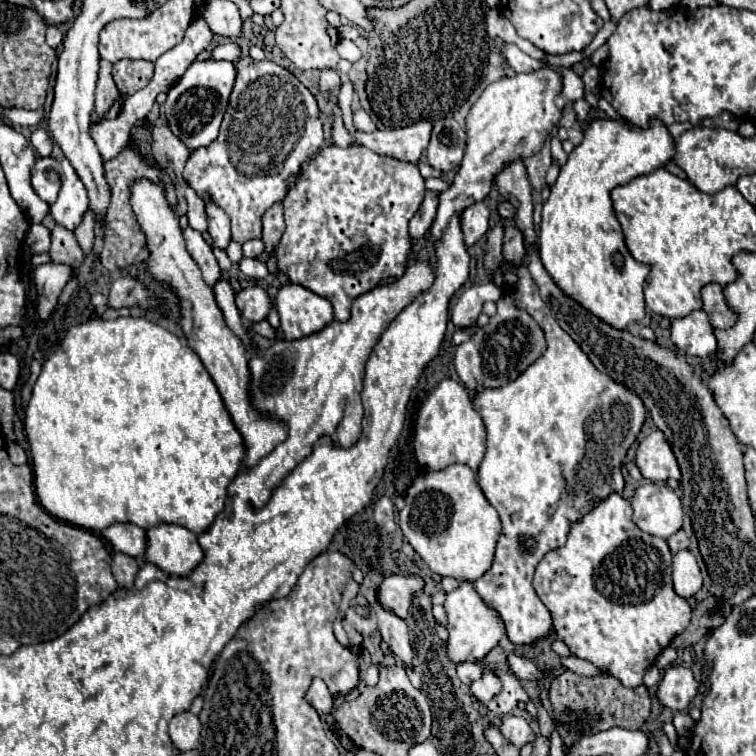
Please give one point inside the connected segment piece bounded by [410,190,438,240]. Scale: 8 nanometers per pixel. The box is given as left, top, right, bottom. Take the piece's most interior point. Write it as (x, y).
(420, 224)

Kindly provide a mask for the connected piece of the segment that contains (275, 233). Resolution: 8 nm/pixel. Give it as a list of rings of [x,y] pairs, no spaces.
[[[274,204],[272,208],[268,208],[262,216],[262,242],[264,242],[264,250],[260,256],[256,256],[256,260],[266,262],[272,254],[274,248],[280,242],[280,236],[284,232],[284,218],[282,218],[282,204]]]

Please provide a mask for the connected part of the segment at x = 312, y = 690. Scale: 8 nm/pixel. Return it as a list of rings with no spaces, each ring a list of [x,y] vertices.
[[[314,678],[312,680],[312,686],[308,688],[308,702],[318,710],[318,712],[330,712],[334,708],[334,698],[328,690],[328,686],[320,680],[320,678]]]

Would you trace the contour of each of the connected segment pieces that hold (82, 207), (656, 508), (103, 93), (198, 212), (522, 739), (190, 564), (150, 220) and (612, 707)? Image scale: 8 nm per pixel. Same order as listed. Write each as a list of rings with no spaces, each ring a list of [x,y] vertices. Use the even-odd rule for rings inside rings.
[[[66,158],[62,160],[62,170],[64,170],[64,182],[58,200],[50,206],[50,214],[64,228],[76,230],[84,212],[88,210],[88,192],[80,176],[76,176],[76,170]]]
[[[654,482],[642,484],[634,494],[632,508],[636,526],[652,536],[668,538],[682,526],[682,502],[668,486]]]
[[[100,60],[100,78],[96,86],[96,114],[102,118],[118,98],[118,88],[112,80],[112,64]]]
[[[186,184],[186,200],[188,200],[188,220],[190,220],[190,226],[194,230],[200,230],[200,232],[207,231],[207,215],[204,212],[204,202],[202,198],[196,196],[196,192],[192,192],[192,186]]]
[[[512,714],[510,716],[504,716],[504,720],[498,726],[498,730],[516,748],[522,748],[526,742],[532,742],[534,740],[534,734],[532,734],[532,728],[530,728],[528,720],[526,718],[520,718],[520,716],[512,716]]]
[[[158,524],[146,532],[146,562],[176,576],[186,576],[204,558],[198,536],[176,524]]]
[[[132,180],[130,206],[132,206],[132,212],[134,212],[142,232],[146,234],[146,240],[148,240],[148,252],[150,252],[150,256],[146,260],[148,274],[154,280],[164,282],[178,296],[180,326],[182,326],[182,332],[188,340],[188,346],[192,350],[196,350],[196,354],[200,356],[208,374],[212,376],[214,384],[218,386],[222,400],[224,400],[236,428],[240,430],[246,450],[248,450],[246,458],[244,458],[244,466],[252,468],[264,456],[268,456],[268,452],[272,452],[280,442],[286,440],[288,426],[282,420],[276,420],[276,418],[256,412],[256,408],[252,408],[252,398],[248,396],[248,354],[246,354],[246,348],[240,342],[240,338],[236,338],[234,332],[226,326],[222,312],[216,306],[212,288],[202,280],[198,264],[186,252],[186,244],[184,244],[182,228],[178,224],[178,216],[176,216],[174,208],[168,204],[162,184],[152,182],[152,180]]]
[[[570,670],[552,678],[550,702],[554,706],[554,730],[560,734],[566,748],[572,748],[576,740],[580,740],[580,736],[608,730],[614,726],[638,730],[646,724],[652,710],[652,698],[646,686],[624,688],[614,676],[582,678]]]

